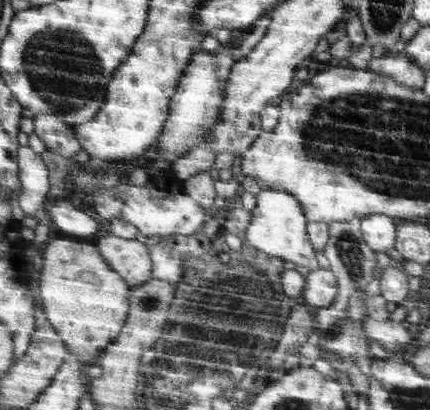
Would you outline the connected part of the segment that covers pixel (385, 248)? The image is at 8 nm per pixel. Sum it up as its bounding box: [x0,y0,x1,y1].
[359,213,397,253]

